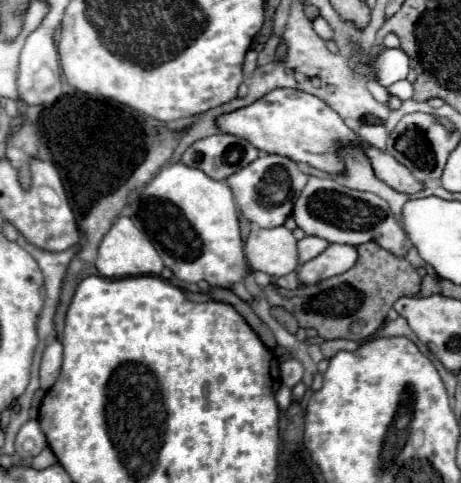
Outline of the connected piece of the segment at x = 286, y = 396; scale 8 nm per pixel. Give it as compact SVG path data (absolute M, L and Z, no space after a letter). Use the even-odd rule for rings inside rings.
M282 386L278 390L278 394L276 394L276 402L278 402L278 408L282 412L286 412L290 408L290 404L292 404L292 390L288 386Z

